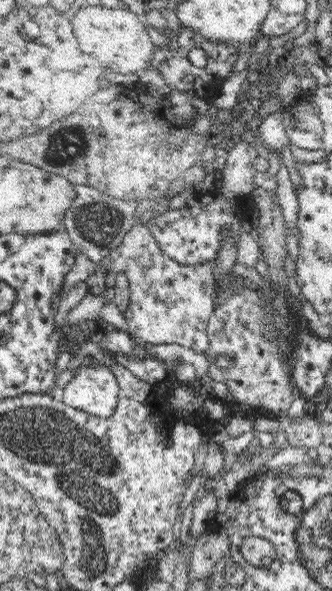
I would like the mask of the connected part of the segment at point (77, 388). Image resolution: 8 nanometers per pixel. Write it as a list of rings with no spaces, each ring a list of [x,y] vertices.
[[[92,359],[91,367],[79,368],[59,397],[65,406],[105,419],[118,406],[119,392],[121,390],[110,364],[106,367]]]

